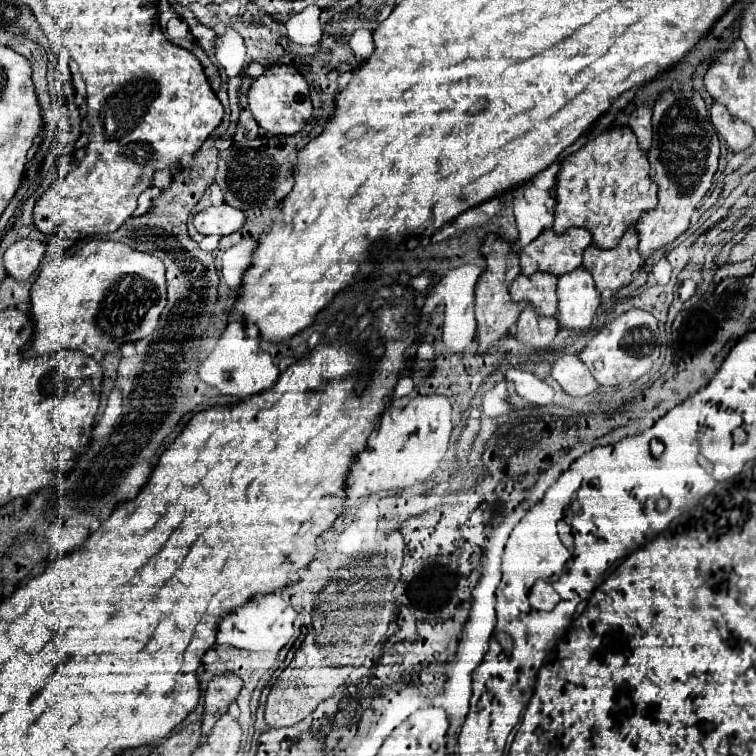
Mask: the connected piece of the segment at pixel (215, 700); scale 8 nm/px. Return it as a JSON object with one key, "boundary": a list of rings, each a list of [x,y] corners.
{"boundary":[[[216,675],[208,681],[204,693],[204,719],[202,735],[206,737],[212,731],[212,725],[226,713],[228,705],[238,697],[242,689],[242,679],[238,675]]]}

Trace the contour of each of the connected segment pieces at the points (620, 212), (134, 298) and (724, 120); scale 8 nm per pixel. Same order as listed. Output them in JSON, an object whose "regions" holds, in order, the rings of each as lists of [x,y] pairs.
{"regions":[[[[630,127],[608,129],[588,139],[576,153],[570,153],[556,177],[556,213],[554,231],[564,233],[570,227],[592,231],[594,243],[602,249],[618,245],[624,231],[640,215],[656,207],[658,185],[648,175],[646,151],[638,147]]],[[[90,241],[70,257],[56,257],[40,269],[36,283],[30,289],[34,337],[30,343],[32,355],[54,353],[62,349],[94,355],[96,351],[112,353],[128,341],[140,341],[158,327],[158,317],[166,307],[166,277],[164,263],[150,253],[140,253],[130,245],[116,241]]],[[[714,103],[710,109],[710,119],[720,137],[726,141],[726,145],[732,151],[744,151],[754,141],[754,129],[744,123],[742,119],[736,119],[728,113],[728,109],[720,103]]]]}

